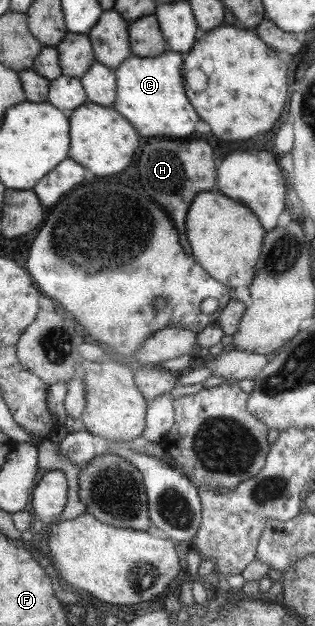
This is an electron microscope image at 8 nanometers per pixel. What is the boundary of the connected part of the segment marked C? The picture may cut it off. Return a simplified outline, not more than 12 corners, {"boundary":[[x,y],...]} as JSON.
{"boundary":[[131,56],[115,67],[112,107],[138,135],[186,137],[198,117],[182,57]]}

